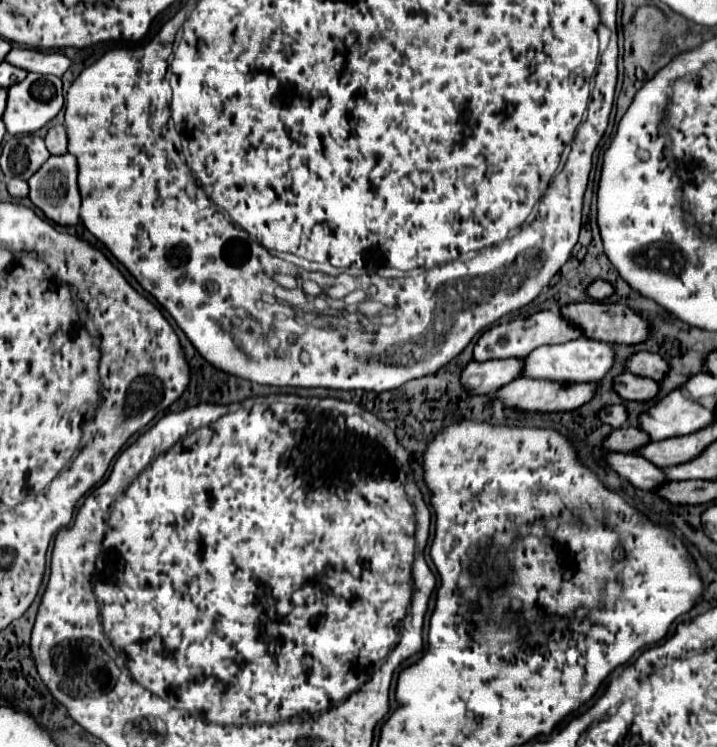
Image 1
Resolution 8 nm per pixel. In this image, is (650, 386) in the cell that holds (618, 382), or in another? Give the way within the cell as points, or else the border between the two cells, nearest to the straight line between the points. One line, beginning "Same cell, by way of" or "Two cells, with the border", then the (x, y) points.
Same cell, by way of (629, 379)

